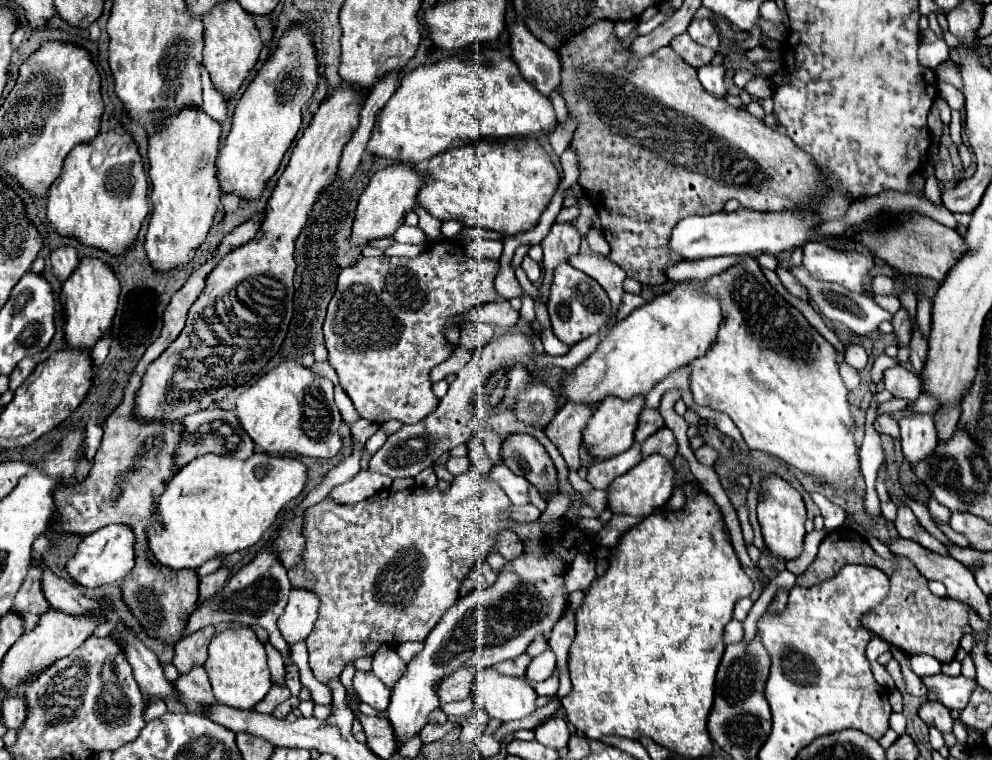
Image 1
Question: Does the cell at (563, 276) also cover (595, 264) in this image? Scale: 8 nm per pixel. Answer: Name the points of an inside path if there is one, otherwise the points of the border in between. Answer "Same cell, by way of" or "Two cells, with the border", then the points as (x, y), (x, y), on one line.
Two cells, with the border (568, 262), (572, 267), (589, 275), (589, 278), (595, 279), (595, 282), (598, 282), (600, 287), (608, 294), (611, 303), (611, 315), (609, 318)

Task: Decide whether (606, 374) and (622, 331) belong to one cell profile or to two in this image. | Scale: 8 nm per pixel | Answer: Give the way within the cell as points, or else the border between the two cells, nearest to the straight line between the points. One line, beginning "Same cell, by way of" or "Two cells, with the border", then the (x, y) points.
Same cell, by way of (616, 367)

